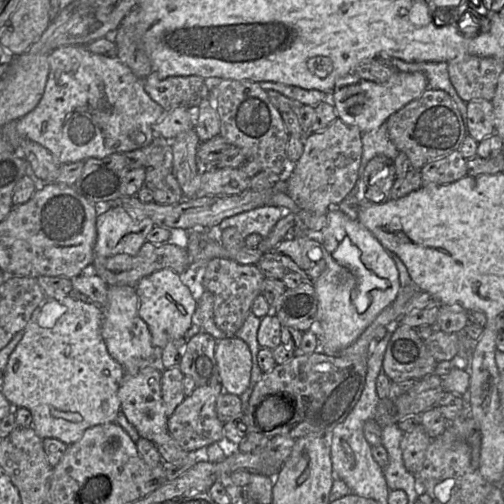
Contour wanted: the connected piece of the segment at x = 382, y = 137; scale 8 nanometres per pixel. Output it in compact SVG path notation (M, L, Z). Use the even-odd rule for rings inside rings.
M384 122L375 130L362 132L362 158L359 167L359 177L363 176L363 172L368 162L377 155L384 155L394 160L399 151L388 135L387 123Z

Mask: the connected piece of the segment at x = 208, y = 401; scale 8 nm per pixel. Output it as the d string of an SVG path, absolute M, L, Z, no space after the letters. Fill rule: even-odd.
M220 382L196 387L192 394L185 397L168 417L168 432L185 452L196 455L197 450L206 448L224 437L224 423L218 419L215 409L216 400L223 391Z

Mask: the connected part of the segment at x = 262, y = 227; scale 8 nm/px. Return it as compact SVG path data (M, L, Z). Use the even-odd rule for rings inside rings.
M264 205L222 220L218 225L209 228L207 234L209 238L222 243L222 231L228 227L235 227L244 241L253 233L265 238L277 222L290 212L286 207Z

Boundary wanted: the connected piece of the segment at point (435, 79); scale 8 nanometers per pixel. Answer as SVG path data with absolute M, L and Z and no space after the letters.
M395 58L392 61L392 67L401 72L422 72L428 81L428 89L440 89L445 91L453 99L458 107L462 118L466 124L467 119L467 102L463 101L455 88L453 87L449 72L448 62L414 62L409 63Z

